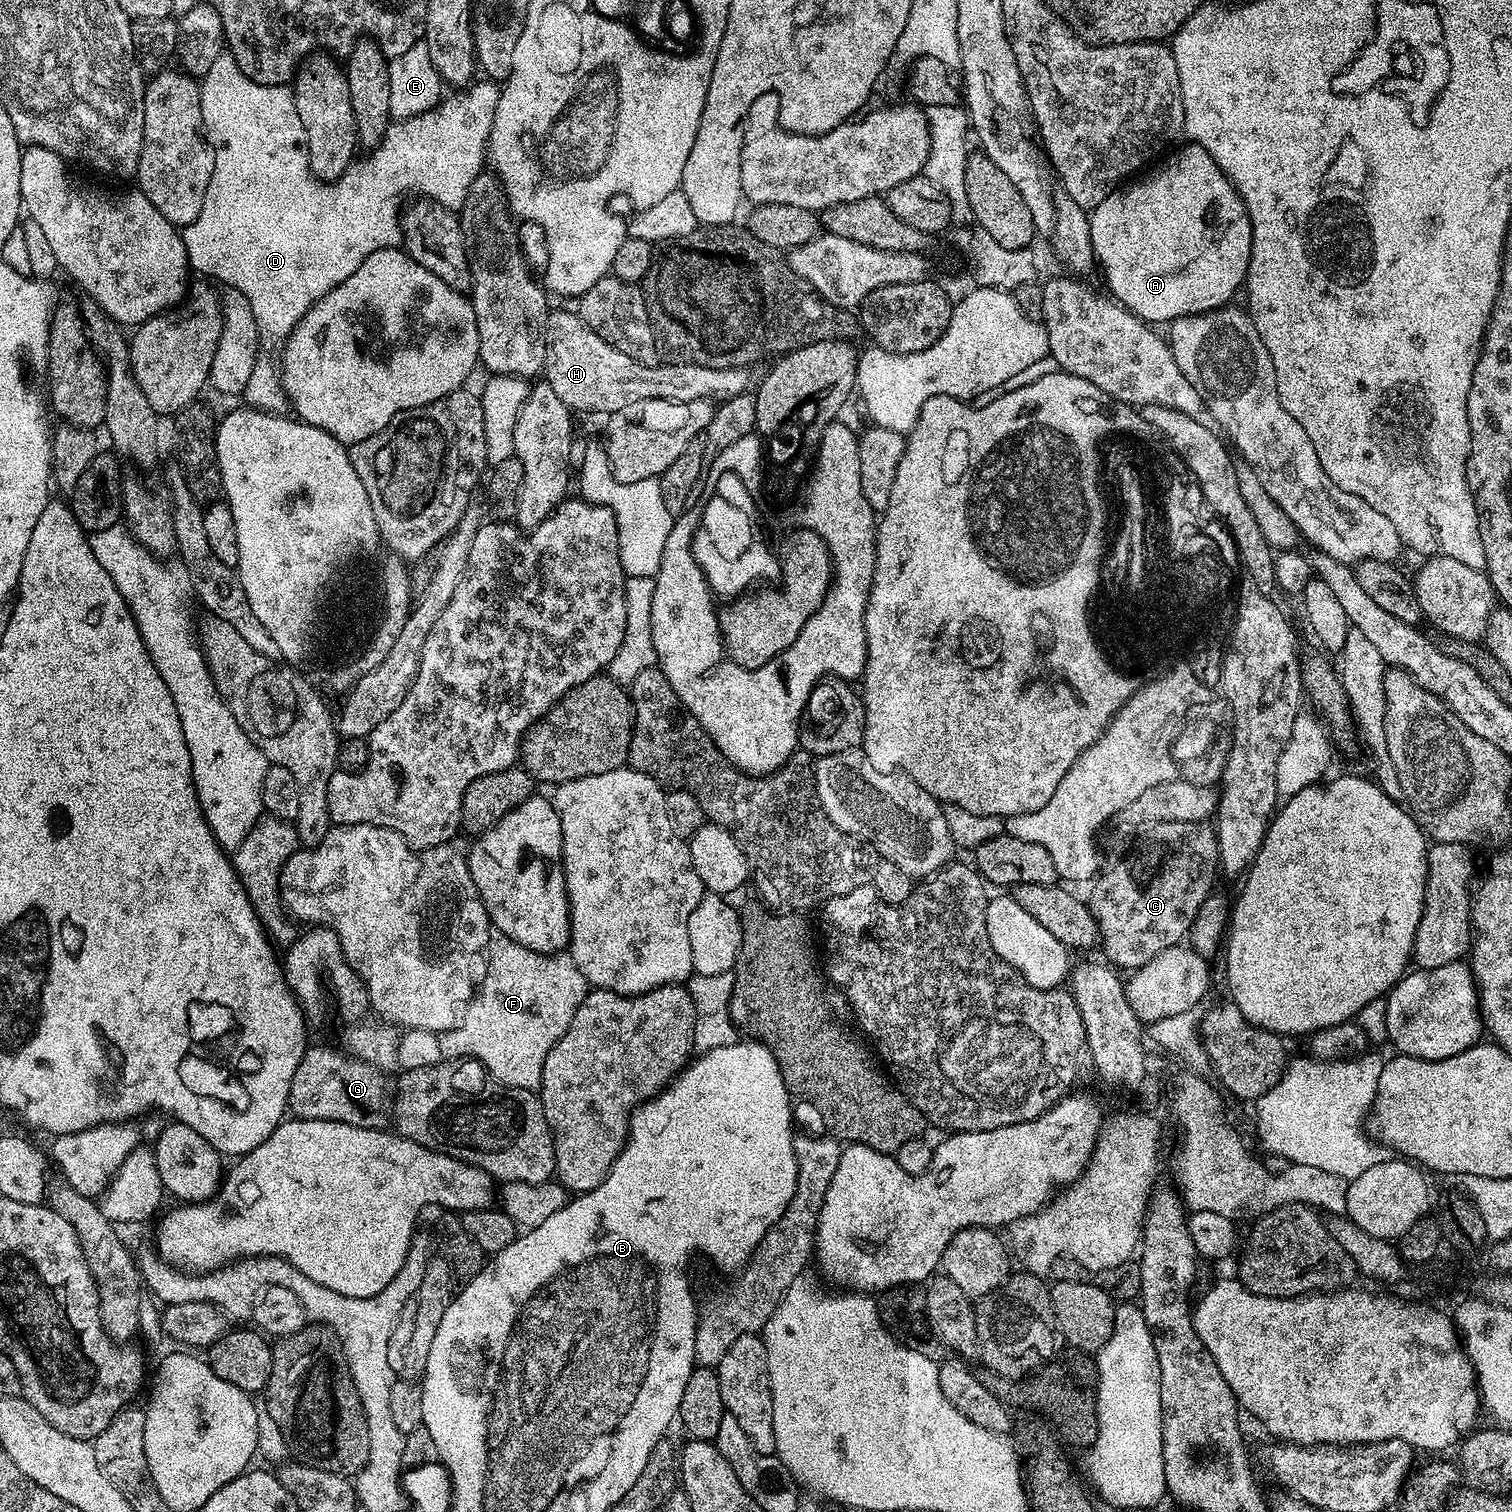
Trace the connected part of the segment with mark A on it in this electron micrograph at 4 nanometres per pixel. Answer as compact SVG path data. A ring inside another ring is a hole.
M1191 142L1185 143L1185 145L1185 148L1177 147L1175 149L1177 152L1157 172L1152 172L1149 176L1141 175L1136 178L1141 178L1141 180L1133 179L1131 182L1115 188L1109 196L1102 198L1102 202L1098 202L1096 208L1091 209L1088 218L1090 222L1090 242L1092 243L1092 249L1096 252L1099 271L1104 271L1104 280L1108 283L1109 288L1107 291L1111 293L1116 303L1124 305L1139 320L1143 320L1152 326L1164 326L1183 316L1190 316L1193 312L1209 312L1235 301L1232 299L1235 298L1236 291L1241 291L1244 288L1244 280L1248 276L1248 267L1250 266L1252 227L1242 198L1237 194L1235 186L1228 180L1228 175L1218 166L1218 162L1214 162L1214 158L1210 158L1210 154L1206 154L1206 150L1202 150L1202 146Z

